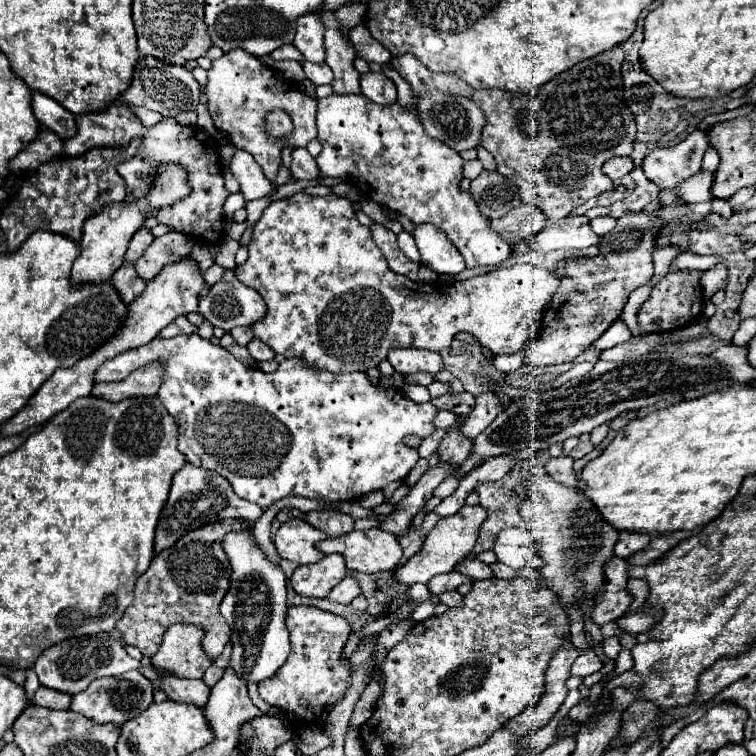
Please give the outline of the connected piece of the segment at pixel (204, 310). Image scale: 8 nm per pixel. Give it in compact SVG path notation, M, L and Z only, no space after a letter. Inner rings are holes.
M225 271L223 281L213 285L199 301L199 311L211 325L231 331L263 319L267 307L255 289L245 287L233 271Z

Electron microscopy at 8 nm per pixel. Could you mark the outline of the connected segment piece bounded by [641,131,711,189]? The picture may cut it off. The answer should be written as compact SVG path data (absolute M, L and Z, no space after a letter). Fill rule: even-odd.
M693 131L673 147L653 149L645 155L641 169L659 189L673 189L701 171L703 153L709 145L705 131Z

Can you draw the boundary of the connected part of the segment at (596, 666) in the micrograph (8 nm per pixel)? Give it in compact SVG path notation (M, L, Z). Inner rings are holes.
M585 651L581 653L575 663L573 663L573 669L571 669L571 675L579 675L579 677L587 677L587 675L593 675L597 671L603 669L603 659L595 653L595 651Z

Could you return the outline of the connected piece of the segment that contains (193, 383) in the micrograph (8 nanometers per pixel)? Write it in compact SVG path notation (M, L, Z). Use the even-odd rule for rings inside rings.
M197 333L193 335L179 335L173 339L161 339L155 337L151 343L139 347L139 349L131 349L125 351L121 355L117 355L115 359L109 359L107 363L103 363L95 375L95 381L121 381L123 377L127 377L129 373L137 371L139 367L151 365L151 363L161 363L163 365L163 385L157 393L157 397L161 399L161 403L167 407L169 415L175 419L177 429L179 429L179 451L185 455L187 463L209 469L219 473L221 477L225 477L235 493L251 503L257 503L263 509L269 509L275 501L287 497L287 495L297 495L297 497L307 497L307 499L317 499L317 501L351 501L351 499L359 499L371 491L383 489L385 485L399 481L403 477L407 477L407 473L413 469L413 465L419 461L419 453L413 447L407 447L403 443L405 435L421 435L421 438L429 437L435 427L433 427L433 419L437 415L437 409L431 403L415 403L411 399L407 399L401 391L395 391L391 387L381 387L381 385L373 385L365 373L357 371L357 373L343 373L343 375L335 375L329 371L321 371L317 367L311 367L307 361L303 359L285 359L279 369L275 373L263 373L255 367L245 367L241 361L237 361L229 351L225 351L221 345L213 345L207 339L201 339Z

